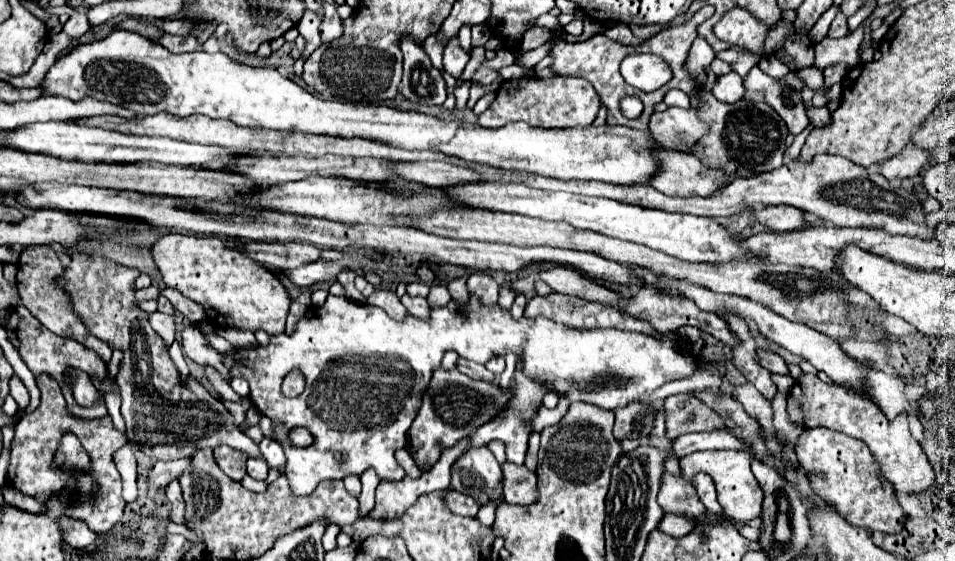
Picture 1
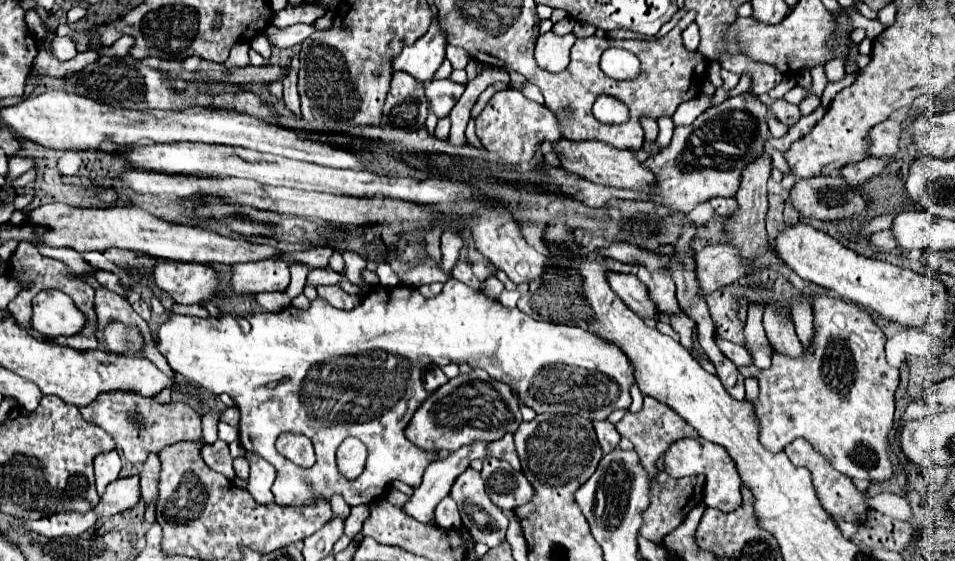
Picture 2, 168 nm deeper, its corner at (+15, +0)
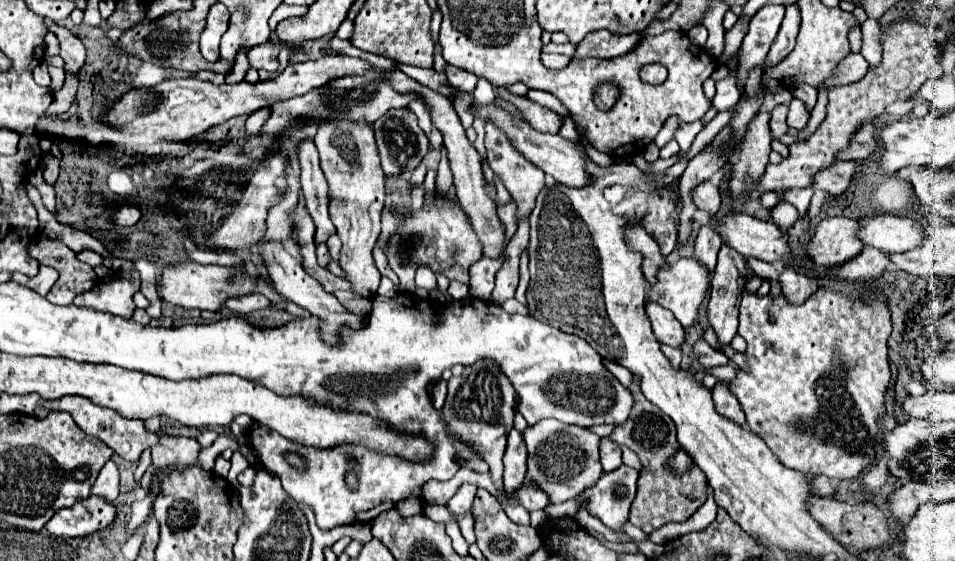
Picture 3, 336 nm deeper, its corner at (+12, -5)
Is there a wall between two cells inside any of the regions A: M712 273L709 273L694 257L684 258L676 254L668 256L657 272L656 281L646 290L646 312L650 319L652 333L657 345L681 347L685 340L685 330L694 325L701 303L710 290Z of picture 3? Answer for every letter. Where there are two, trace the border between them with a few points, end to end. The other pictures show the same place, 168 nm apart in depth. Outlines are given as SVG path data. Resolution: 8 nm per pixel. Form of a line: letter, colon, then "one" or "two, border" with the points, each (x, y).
A: two, border (646, 302), (656, 302), (666, 308), (684, 328)

